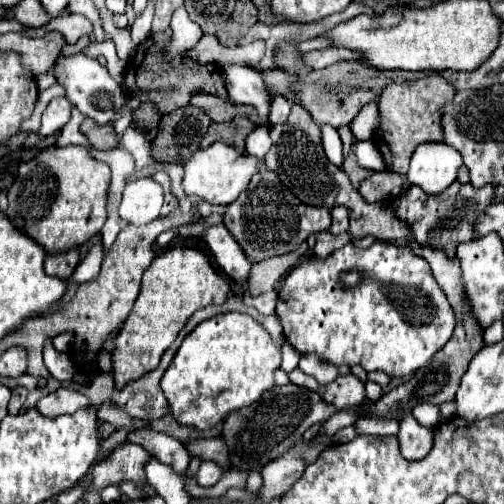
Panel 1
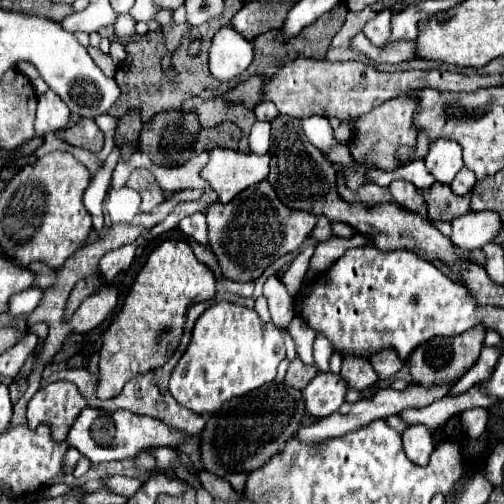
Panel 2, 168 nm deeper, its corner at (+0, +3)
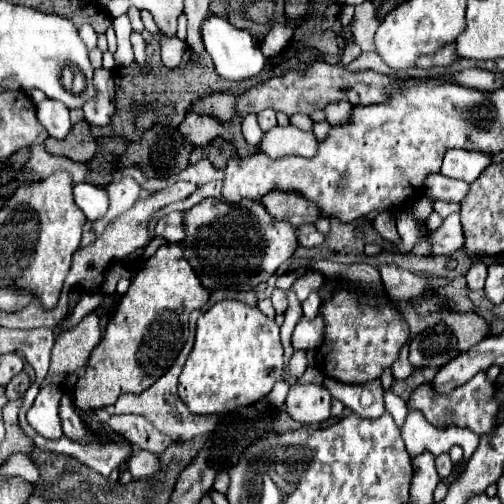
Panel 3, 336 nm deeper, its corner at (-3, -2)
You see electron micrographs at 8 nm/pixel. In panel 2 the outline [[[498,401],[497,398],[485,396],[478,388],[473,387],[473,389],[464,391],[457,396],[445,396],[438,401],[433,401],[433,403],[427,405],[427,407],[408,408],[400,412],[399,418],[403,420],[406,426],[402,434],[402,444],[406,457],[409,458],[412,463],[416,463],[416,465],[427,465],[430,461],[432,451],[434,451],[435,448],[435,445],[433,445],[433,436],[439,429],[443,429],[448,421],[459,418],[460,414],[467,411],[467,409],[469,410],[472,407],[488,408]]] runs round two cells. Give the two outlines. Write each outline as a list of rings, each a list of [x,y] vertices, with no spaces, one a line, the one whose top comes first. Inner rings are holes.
[[[478,388],[464,391],[457,396],[445,396],[424,408],[408,408],[399,414],[405,426],[423,424],[429,429],[441,430],[448,421],[472,407],[488,408],[499,400],[482,394]]]
[[[408,425],[403,430],[402,444],[406,457],[416,465],[425,466],[430,461],[435,433],[438,430],[429,429],[426,425]]]

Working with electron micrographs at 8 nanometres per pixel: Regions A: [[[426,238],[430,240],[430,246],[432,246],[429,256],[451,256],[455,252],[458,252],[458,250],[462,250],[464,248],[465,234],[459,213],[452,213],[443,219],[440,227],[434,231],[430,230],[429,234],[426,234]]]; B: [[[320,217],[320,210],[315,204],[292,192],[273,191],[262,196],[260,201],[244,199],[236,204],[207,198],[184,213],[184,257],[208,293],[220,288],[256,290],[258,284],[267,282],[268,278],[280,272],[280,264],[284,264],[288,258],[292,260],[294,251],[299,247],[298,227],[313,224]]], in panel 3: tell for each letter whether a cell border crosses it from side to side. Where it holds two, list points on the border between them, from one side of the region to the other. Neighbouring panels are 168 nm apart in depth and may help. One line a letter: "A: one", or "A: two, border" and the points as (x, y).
A: one
B: two, border (259, 202), (277, 220), (287, 221), (297, 228)

